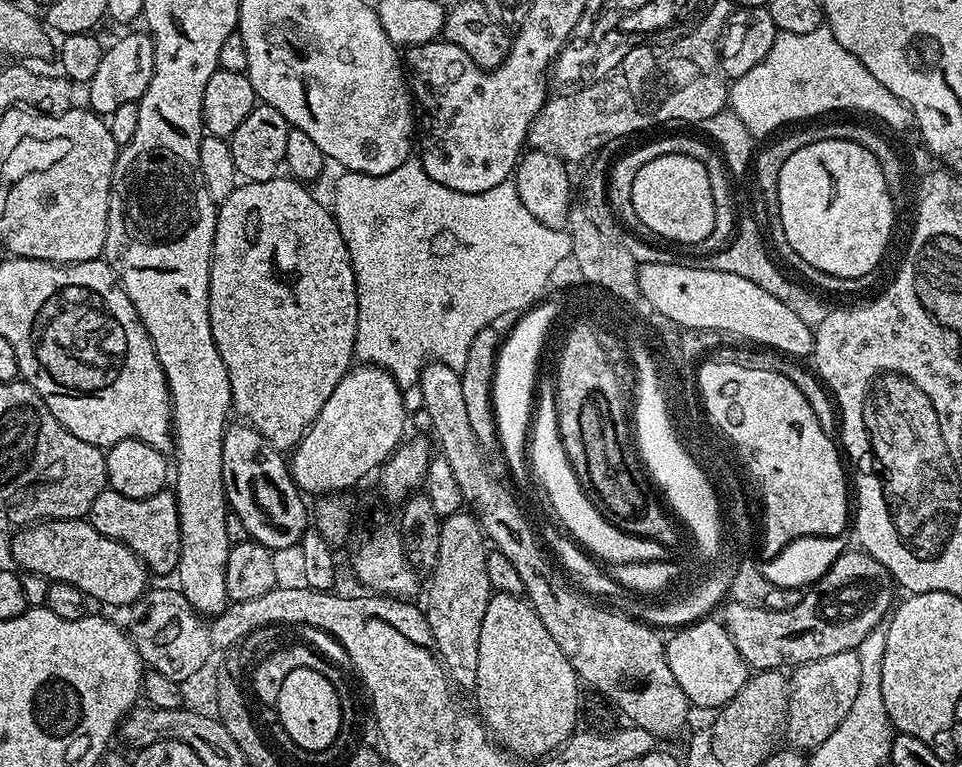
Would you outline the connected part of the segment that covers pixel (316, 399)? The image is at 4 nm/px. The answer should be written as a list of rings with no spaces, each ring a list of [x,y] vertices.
[[[277,178],[266,182],[241,183],[219,205],[216,214],[216,233],[212,247],[212,265],[210,266],[210,290],[208,291],[208,313],[210,314],[210,330],[214,342],[218,346],[218,354],[222,354],[222,362],[226,366],[226,374],[232,383],[232,406],[237,417],[246,418],[247,423],[262,434],[276,448],[291,450],[300,440],[312,423],[318,418],[322,406],[326,406],[326,398],[334,394],[334,386],[342,382],[342,378],[353,367],[355,357],[355,332],[358,330],[358,294],[355,290],[354,270],[351,266],[350,254],[346,242],[336,225],[335,218],[327,207],[324,208],[307,192],[305,185],[295,178]]]

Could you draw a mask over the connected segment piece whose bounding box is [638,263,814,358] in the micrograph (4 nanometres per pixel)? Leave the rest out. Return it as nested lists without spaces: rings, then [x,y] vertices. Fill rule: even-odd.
[[[644,264],[638,268],[640,293],[654,306],[676,324],[686,328],[704,328],[706,331],[723,331],[736,335],[741,341],[751,342],[756,346],[763,346],[768,350],[775,350],[789,358],[804,358],[812,351],[814,339],[813,329],[802,322],[798,314],[786,306],[774,294],[766,294],[762,286],[754,286],[747,278],[740,278],[736,274],[719,272],[707,266],[691,268],[688,264]]]

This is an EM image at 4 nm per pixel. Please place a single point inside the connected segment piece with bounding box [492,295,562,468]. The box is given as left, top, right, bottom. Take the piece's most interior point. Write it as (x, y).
(517, 372)

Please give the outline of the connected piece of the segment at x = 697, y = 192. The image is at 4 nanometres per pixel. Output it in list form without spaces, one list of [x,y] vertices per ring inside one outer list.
[[[671,152],[662,158],[654,158],[654,162],[646,162],[646,166],[638,170],[638,178],[634,178],[630,210],[637,215],[641,225],[645,224],[654,235],[661,236],[664,240],[677,240],[680,244],[703,245],[708,239],[710,230],[714,230],[716,225],[714,194],[704,160],[687,152]]]

